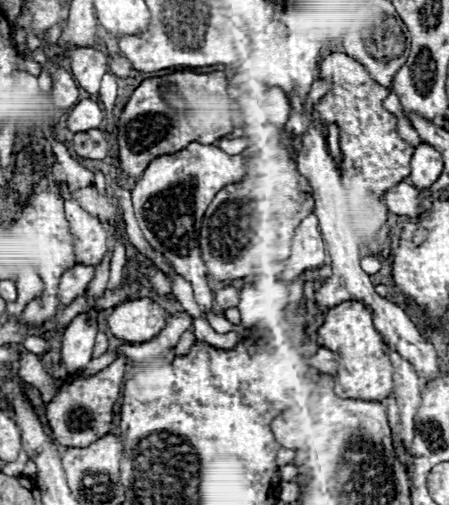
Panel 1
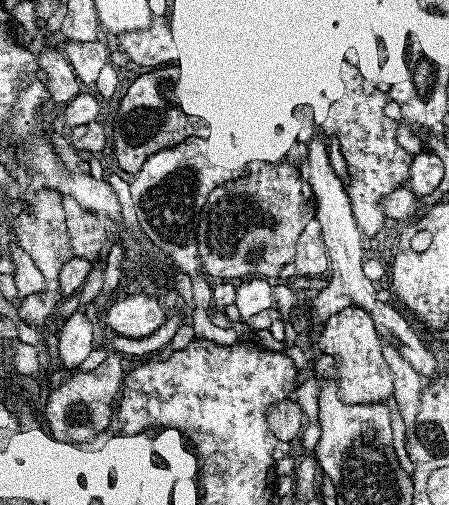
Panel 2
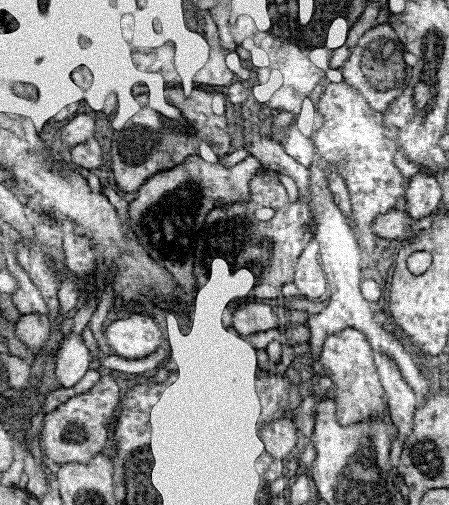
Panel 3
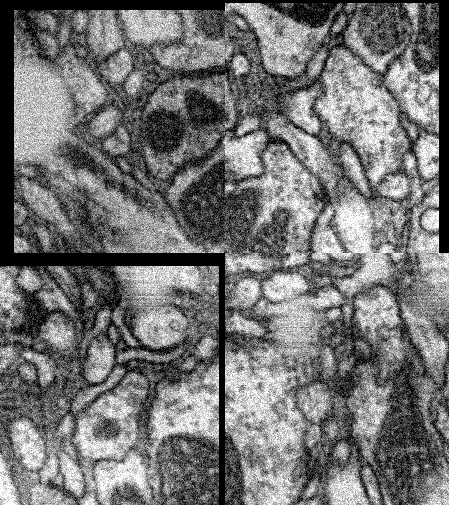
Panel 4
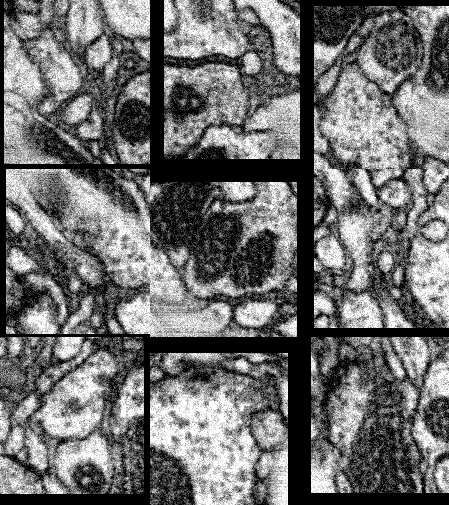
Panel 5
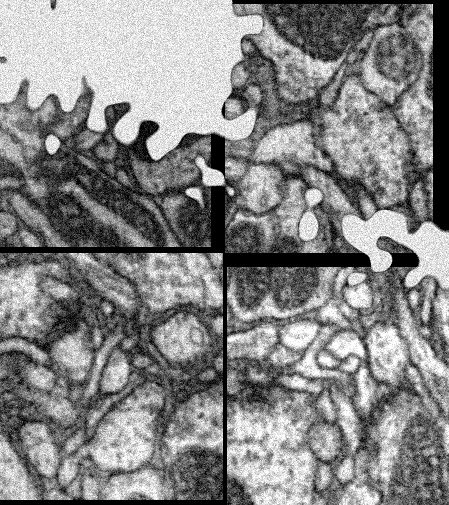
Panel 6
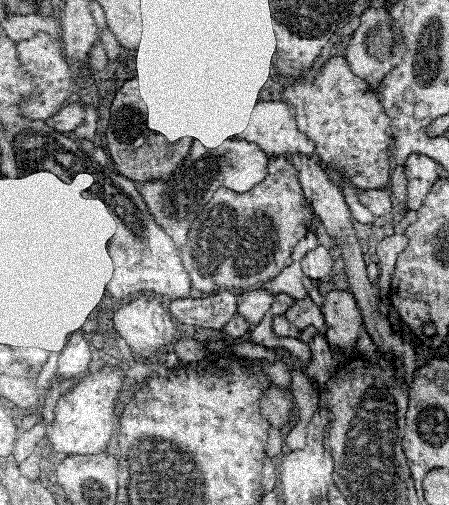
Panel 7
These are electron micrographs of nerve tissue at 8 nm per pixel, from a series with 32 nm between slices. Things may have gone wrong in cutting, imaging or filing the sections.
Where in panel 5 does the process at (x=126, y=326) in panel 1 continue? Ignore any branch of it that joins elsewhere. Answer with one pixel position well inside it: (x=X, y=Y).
(x=146, y=318)

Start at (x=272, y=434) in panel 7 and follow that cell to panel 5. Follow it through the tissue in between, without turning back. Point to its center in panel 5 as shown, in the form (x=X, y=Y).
(x=266, y=460)

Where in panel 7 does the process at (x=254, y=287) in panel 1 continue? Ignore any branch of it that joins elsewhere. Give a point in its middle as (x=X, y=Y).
(x=253, y=305)

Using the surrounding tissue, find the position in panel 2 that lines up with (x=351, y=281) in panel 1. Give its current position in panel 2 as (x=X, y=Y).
(x=353, y=287)

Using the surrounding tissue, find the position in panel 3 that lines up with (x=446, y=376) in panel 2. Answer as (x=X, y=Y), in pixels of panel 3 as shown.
(x=442, y=398)

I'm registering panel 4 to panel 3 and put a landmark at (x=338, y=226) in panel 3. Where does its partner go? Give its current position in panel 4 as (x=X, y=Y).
(x=350, y=191)

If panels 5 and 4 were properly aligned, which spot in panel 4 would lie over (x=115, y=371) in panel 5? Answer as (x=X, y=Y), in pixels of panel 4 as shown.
(x=148, y=393)

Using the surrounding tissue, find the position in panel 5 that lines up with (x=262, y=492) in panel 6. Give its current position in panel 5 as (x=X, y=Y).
(x=201, y=474)

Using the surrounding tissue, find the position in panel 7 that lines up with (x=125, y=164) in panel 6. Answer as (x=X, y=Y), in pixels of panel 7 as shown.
(x=104, y=146)

